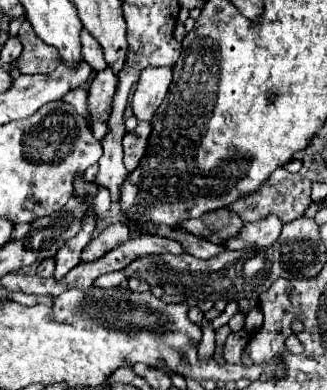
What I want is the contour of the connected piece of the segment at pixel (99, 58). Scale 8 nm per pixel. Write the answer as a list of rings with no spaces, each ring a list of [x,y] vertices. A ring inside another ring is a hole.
[[[82,29],[80,33],[80,39],[82,39],[82,57],[86,63],[92,65],[94,71],[100,71],[106,67],[106,61],[104,61],[104,55],[102,55],[102,47],[100,43],[86,31]]]

